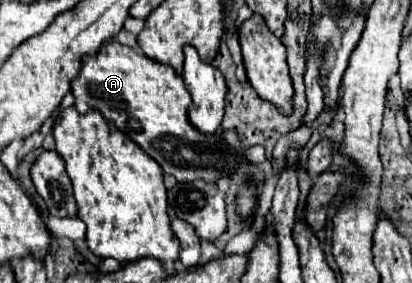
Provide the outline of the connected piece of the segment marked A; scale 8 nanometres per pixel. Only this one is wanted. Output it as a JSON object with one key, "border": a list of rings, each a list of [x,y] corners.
{"border":[[[107,40],[95,56],[81,58],[81,72],[71,80],[71,94],[75,96],[75,110],[79,114],[91,108],[99,110],[105,120],[113,122],[117,130],[139,144],[177,182],[215,182],[231,176],[241,164],[241,156],[235,150],[239,148],[237,134],[225,130],[201,134],[193,130],[187,120],[191,98],[183,80],[175,76],[171,66],[155,62],[125,44]]]}

